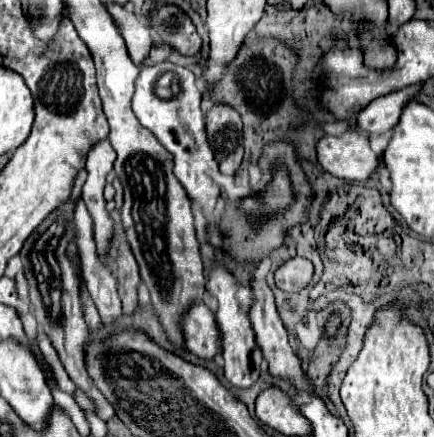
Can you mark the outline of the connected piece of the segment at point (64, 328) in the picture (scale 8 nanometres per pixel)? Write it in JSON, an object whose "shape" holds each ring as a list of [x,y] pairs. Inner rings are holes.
{"shape":[[[81,170],[79,178],[75,180],[73,186],[73,194],[67,200],[65,206],[61,206],[59,210],[53,210],[45,222],[41,226],[37,226],[33,230],[33,234],[25,240],[19,258],[23,262],[23,270],[29,282],[29,298],[31,298],[31,306],[39,324],[39,330],[45,332],[55,350],[59,352],[59,358],[67,370],[67,374],[71,376],[71,380],[83,388],[97,404],[97,416],[103,420],[111,420],[115,416],[115,408],[107,402],[107,398],[95,390],[95,384],[91,380],[91,376],[87,374],[87,364],[85,364],[85,348],[89,344],[89,330],[83,322],[83,314],[81,314],[81,302],[79,302],[79,276],[75,266],[71,266],[71,262],[67,262],[67,242],[71,242],[75,238],[73,234],[73,208],[75,208],[75,200],[81,194],[81,186],[87,178],[87,172]]]}

